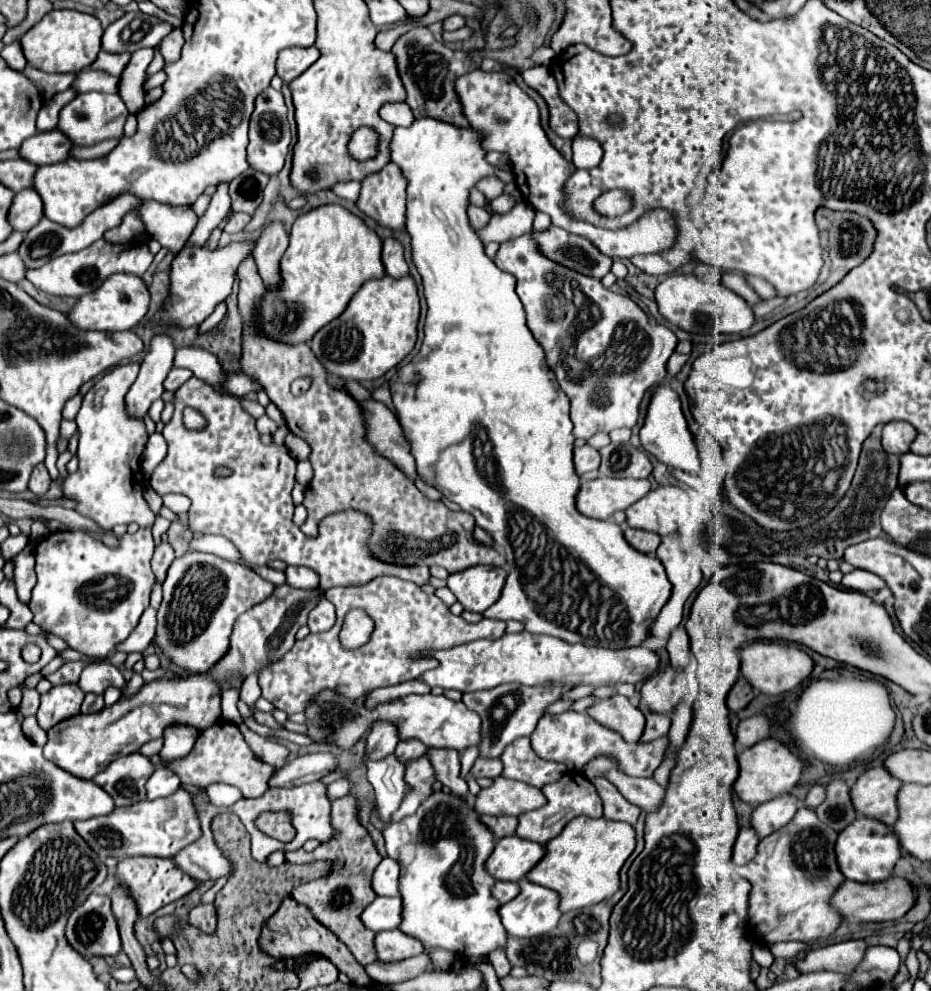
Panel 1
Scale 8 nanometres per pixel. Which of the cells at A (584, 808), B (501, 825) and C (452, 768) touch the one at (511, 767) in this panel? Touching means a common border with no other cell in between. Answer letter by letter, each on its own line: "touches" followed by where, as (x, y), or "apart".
A: touches (555, 780)
B: apart
C: apart

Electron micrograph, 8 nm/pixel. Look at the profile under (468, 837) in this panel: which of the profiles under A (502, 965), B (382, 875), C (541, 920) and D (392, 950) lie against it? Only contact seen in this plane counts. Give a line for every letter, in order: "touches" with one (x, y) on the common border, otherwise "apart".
A: touches (495, 949)
B: touches (399, 872)
C: touches (501, 922)
D: touches (413, 937)

